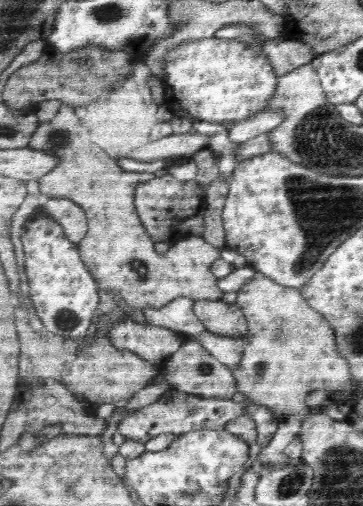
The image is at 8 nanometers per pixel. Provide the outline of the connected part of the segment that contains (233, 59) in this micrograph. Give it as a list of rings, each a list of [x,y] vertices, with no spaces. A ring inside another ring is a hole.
[[[212,36],[202,40],[190,40],[176,46],[164,56],[164,104],[174,117],[195,121],[208,121],[231,126],[253,117],[257,112],[268,110],[267,104],[276,92],[277,78],[268,57],[255,52],[241,40],[222,40]]]

